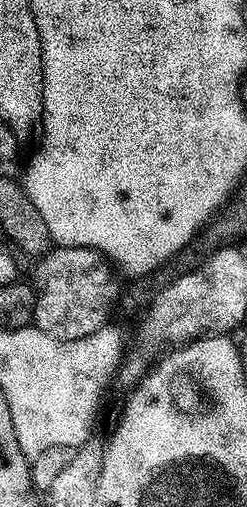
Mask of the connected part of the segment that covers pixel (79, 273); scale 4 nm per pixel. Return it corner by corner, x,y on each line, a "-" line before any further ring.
55,246
38,257
34,272
34,327
58,340
76,340
93,334
108,323
107,315
115,300
116,273
107,257
92,248

